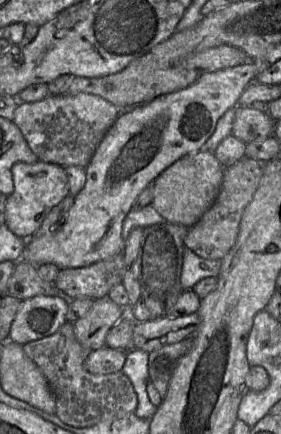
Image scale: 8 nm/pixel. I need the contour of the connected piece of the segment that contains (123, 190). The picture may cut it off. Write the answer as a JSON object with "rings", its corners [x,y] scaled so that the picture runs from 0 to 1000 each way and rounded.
{"rings":[[[883,138],[833,154],[715,171],[687,194],[573,219],[463,258],[423,265],[306,382],[302,426],[267,452],[228,516],[185,537],[93,553],[71,599],[128,615],[181,606],[214,620],[260,620],[320,613],[438,583],[438,512],[502,442],[623,371],[719,343],[765,302],[776,276],[815,251],[836,251],[861,214],[911,187],[915,175],[918,152]]]}

